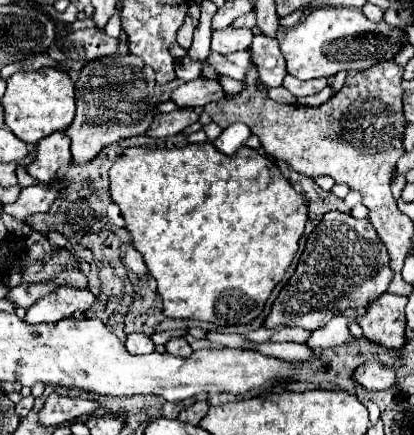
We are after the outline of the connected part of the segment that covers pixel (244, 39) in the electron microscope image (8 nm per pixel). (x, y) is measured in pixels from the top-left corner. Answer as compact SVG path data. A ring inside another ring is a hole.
M224 28L212 32L212 50L218 54L230 54L238 50L248 50L254 34L248 28Z

